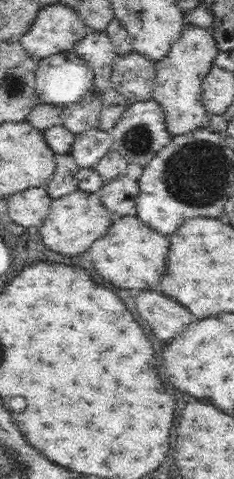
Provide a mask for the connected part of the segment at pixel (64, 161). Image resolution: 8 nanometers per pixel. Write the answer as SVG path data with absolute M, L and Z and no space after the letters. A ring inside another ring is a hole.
M55 153L55 171L53 179L46 185L46 192L52 200L61 196L68 196L78 190L79 166L76 165L72 155Z

